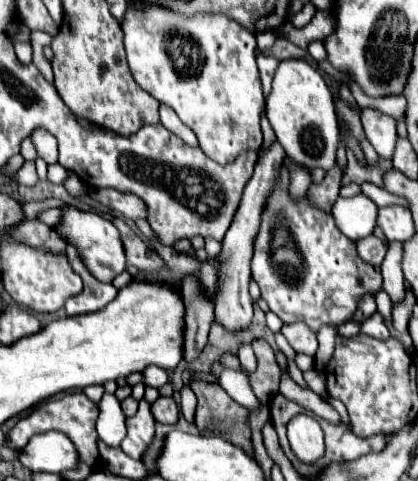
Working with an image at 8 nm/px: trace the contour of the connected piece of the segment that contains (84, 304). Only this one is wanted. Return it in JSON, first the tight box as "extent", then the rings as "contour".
{"extent":[65,246,117,316],"contour":[[[67,246],[67,258],[71,262],[71,268],[81,276],[83,280],[83,292],[77,294],[77,296],[71,296],[67,302],[65,302],[65,310],[69,316],[77,316],[77,314],[87,314],[87,312],[95,312],[95,310],[101,310],[103,306],[107,306],[115,294],[117,294],[117,288],[113,284],[103,284],[99,282],[95,276],[91,276],[79,254],[75,252],[73,246]]]}

